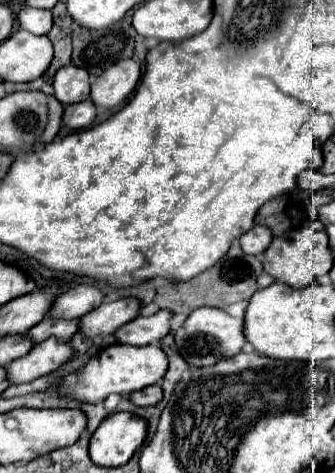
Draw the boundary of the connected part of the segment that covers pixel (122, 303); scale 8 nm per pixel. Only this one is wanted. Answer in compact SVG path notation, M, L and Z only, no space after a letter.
M120 298L116 302L102 302L98 308L80 318L80 332L88 338L98 334L114 334L118 326L134 320L142 312L138 298Z

